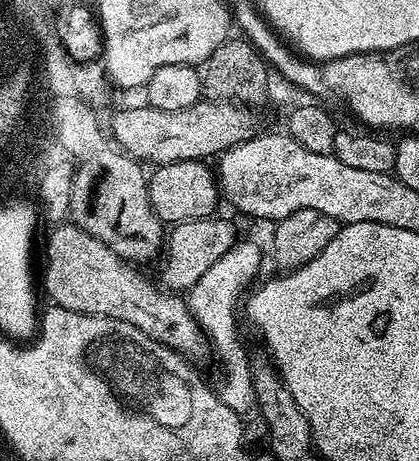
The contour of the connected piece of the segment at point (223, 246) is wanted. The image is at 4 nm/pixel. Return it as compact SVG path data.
M220 215L199 217L193 221L173 224L167 234L162 256L158 261L159 284L168 291L189 291L226 251L230 251L237 241L238 235L236 235L235 227L230 222L223 221Z

